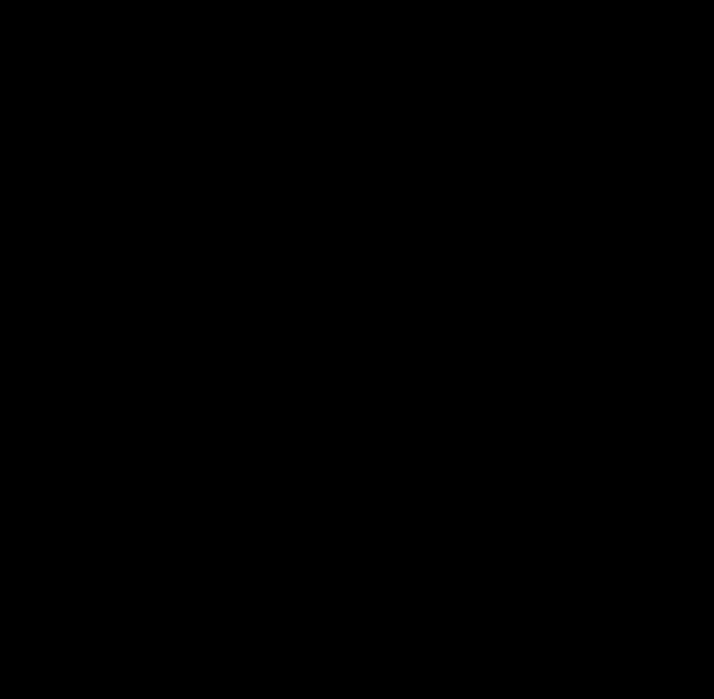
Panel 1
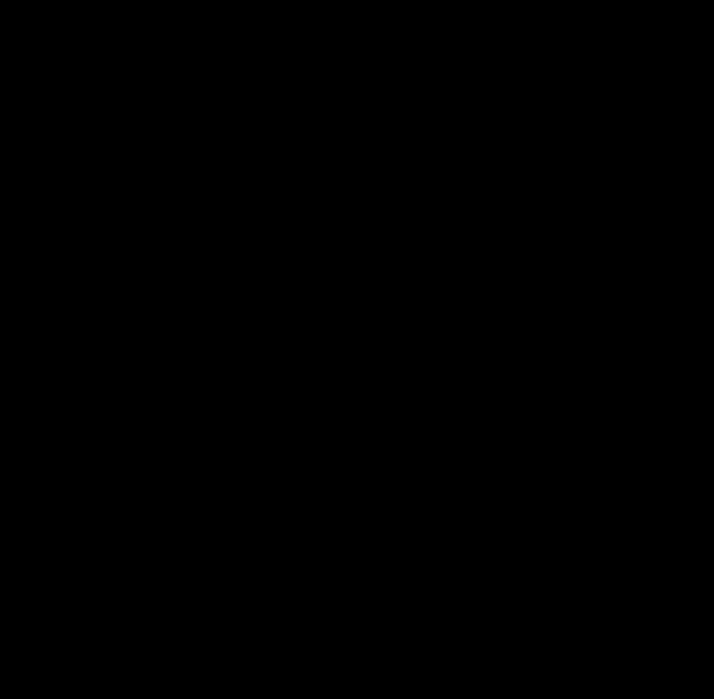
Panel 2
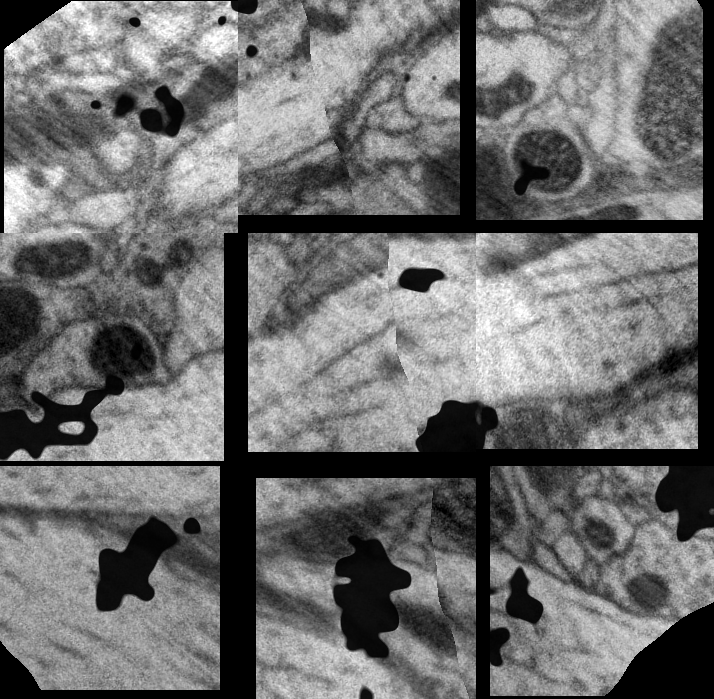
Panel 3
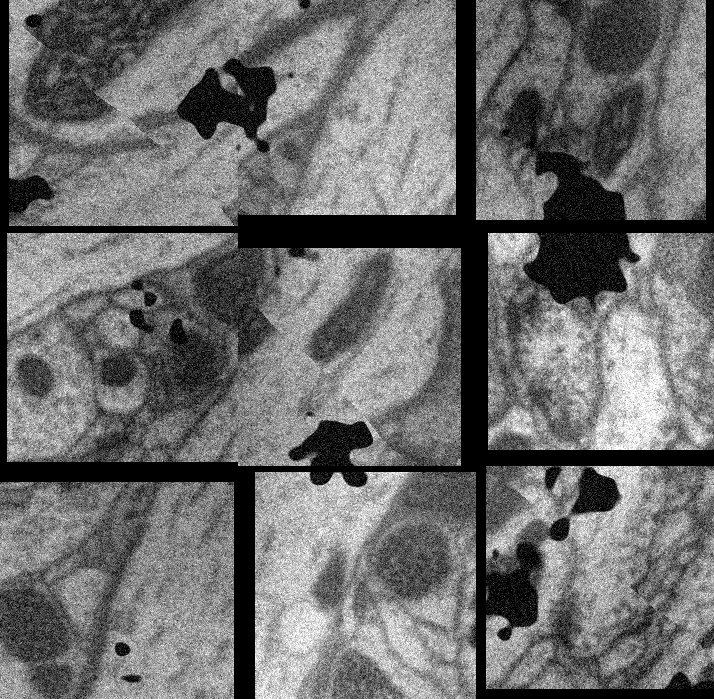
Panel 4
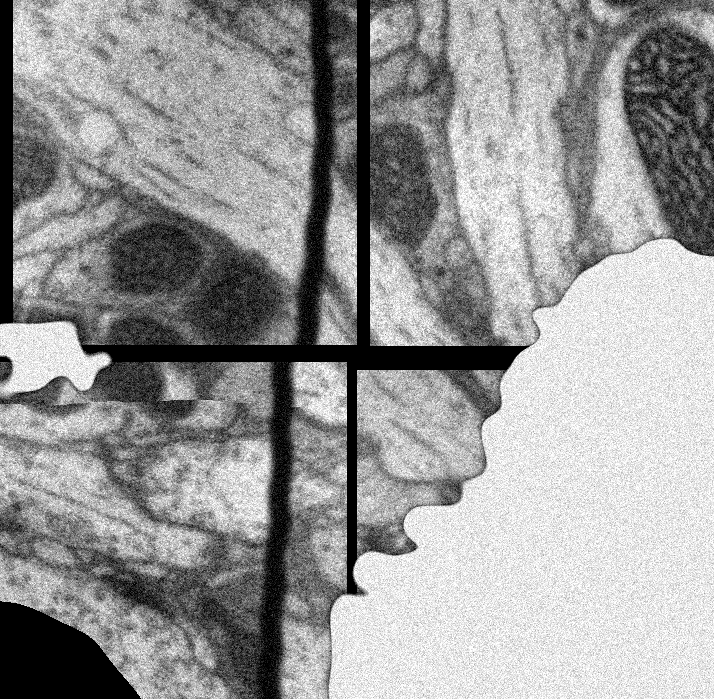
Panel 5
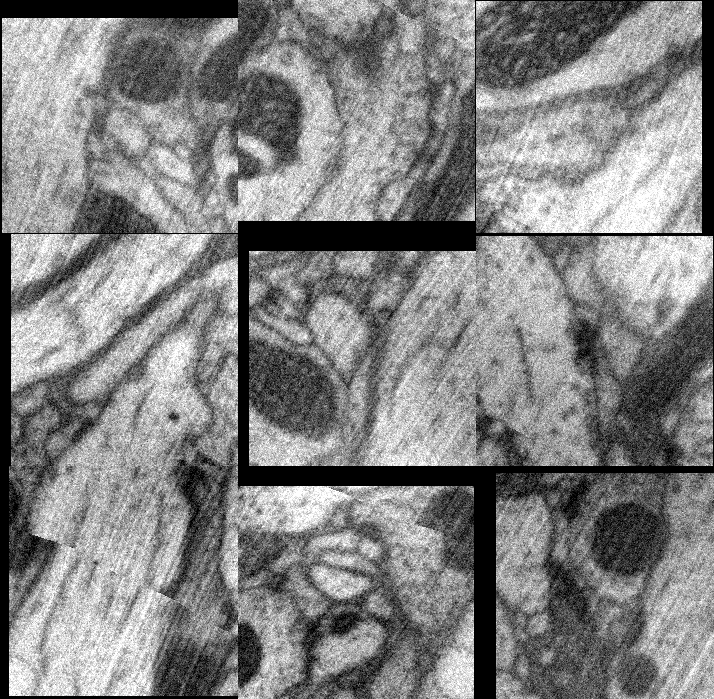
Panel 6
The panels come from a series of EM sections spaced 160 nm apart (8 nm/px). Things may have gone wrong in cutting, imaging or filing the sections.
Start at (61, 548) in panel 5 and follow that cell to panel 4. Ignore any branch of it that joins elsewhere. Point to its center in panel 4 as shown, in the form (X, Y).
(676, 525)

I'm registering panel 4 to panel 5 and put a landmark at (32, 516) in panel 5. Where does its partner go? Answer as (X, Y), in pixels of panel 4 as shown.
(639, 539)

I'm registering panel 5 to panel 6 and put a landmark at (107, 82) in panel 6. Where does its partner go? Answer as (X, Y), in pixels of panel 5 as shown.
(184, 212)

